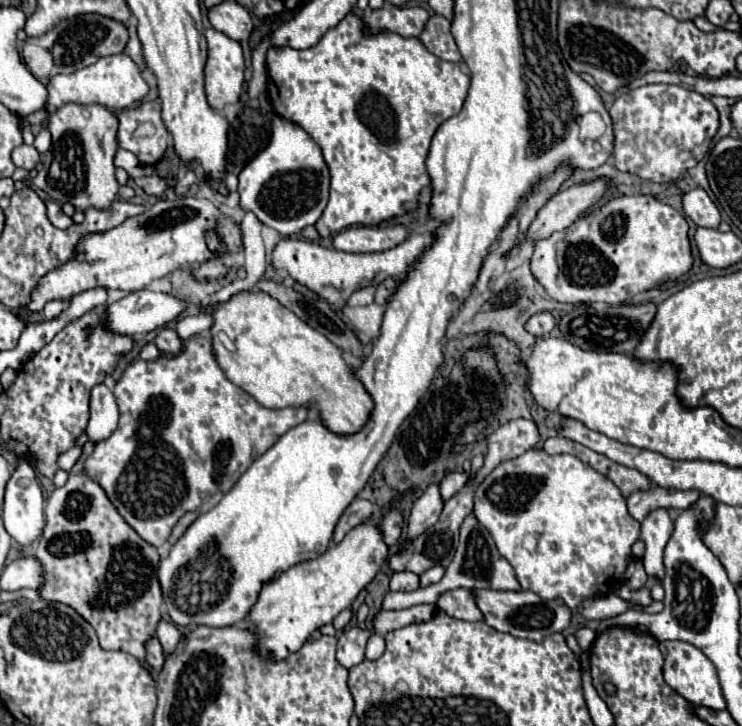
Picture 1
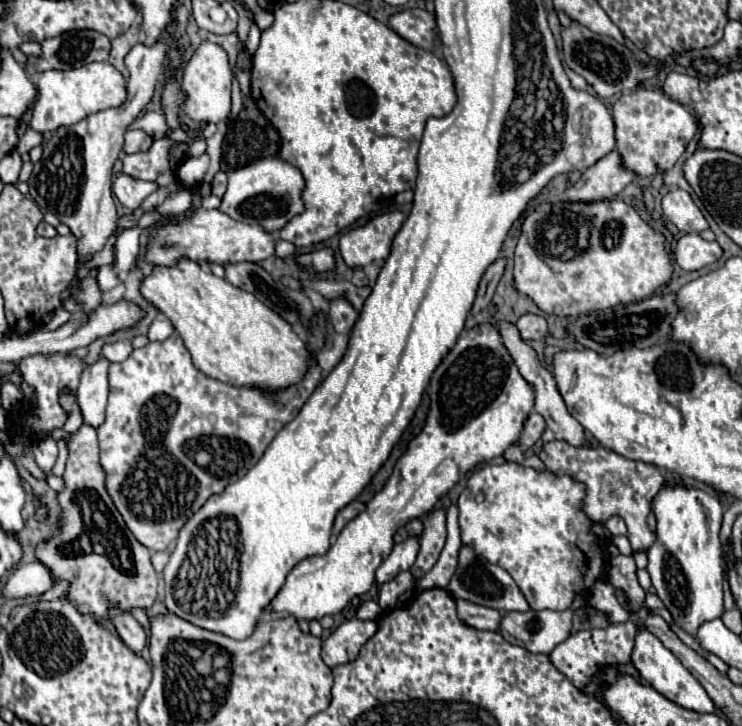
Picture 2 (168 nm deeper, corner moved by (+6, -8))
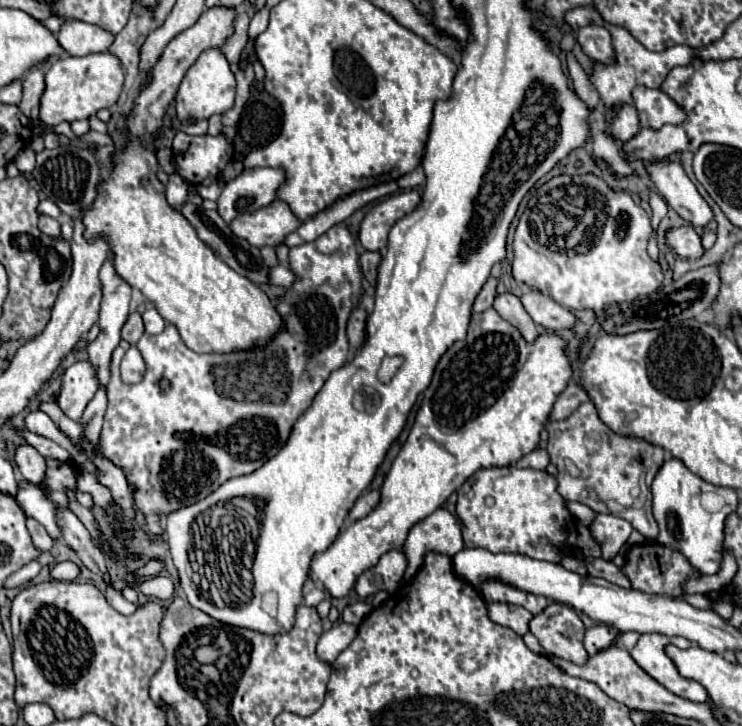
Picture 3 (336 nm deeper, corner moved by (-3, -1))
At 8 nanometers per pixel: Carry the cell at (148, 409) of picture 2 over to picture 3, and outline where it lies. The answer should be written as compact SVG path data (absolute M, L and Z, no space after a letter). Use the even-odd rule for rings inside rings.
M335 224L317 240L293 246L289 250L289 268L295 274L295 282L275 300L275 310L281 314L285 326L259 348L229 354L197 354L183 344L175 326L167 324L161 334L143 334L135 344L147 366L139 384L125 384L119 376L119 362L129 350L129 342L121 340L115 348L111 356L111 380L107 384L109 406L99 448L115 466L125 470L133 486L135 504L145 516L149 532L163 532L163 514L203 500L225 480L251 474L273 458L287 444L295 420L313 404L329 374L347 362L347 318L363 298L355 236L345 224ZM161 378L171 382L167 392L157 386Z

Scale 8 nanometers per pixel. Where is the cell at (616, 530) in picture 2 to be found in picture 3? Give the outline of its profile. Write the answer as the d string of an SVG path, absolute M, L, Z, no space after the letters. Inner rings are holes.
M595 514L595 520L589 524L589 532L593 540L601 546L603 558L611 560L619 548L627 542L631 534L631 524L613 514Z

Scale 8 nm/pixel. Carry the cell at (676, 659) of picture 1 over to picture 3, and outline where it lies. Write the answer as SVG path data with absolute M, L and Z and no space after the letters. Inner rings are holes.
M643 634L639 636L635 648L631 650L631 658L651 676L655 678L661 686L665 686L669 692L687 698L691 702L707 702L707 692L703 690L703 686L699 686L697 682L687 682L685 678L681 678L675 670L675 664L671 662L671 658L667 658L665 654L665 644L677 644L679 648L687 648L691 646L691 642L687 638L667 638L663 634Z

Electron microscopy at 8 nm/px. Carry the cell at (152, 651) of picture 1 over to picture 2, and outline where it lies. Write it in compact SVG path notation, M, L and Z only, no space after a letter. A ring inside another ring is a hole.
M110 611L110 613L112 613L112 625L116 627L124 645L132 653L140 655L148 643L148 637L146 637L146 631L142 629L142 625L130 613L118 613L118 611Z

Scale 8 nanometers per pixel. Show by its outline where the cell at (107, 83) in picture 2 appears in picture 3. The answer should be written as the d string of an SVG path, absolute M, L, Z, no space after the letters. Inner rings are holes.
M66 52L43 62L45 66L47 62L51 62L45 72L45 92L41 94L41 120L49 126L57 126L59 122L87 120L101 108L111 108L123 88L125 76L123 66L119 66L119 60L113 54L101 52L101 54L87 54L81 58L77 56L60 58L64 54Z

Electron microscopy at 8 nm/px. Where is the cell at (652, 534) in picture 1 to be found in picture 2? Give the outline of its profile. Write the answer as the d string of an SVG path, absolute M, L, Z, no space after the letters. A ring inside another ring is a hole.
M564 441L544 443L538 457L554 475L572 475L586 485L586 515L594 523L604 523L604 519L620 515L628 525L626 535L632 543L632 549L648 551L652 547L652 543L656 541L656 533L648 527L648 515L652 511L652 499L658 495L664 483L664 475L658 467L624 459L614 451L604 449L602 445L578 449Z

